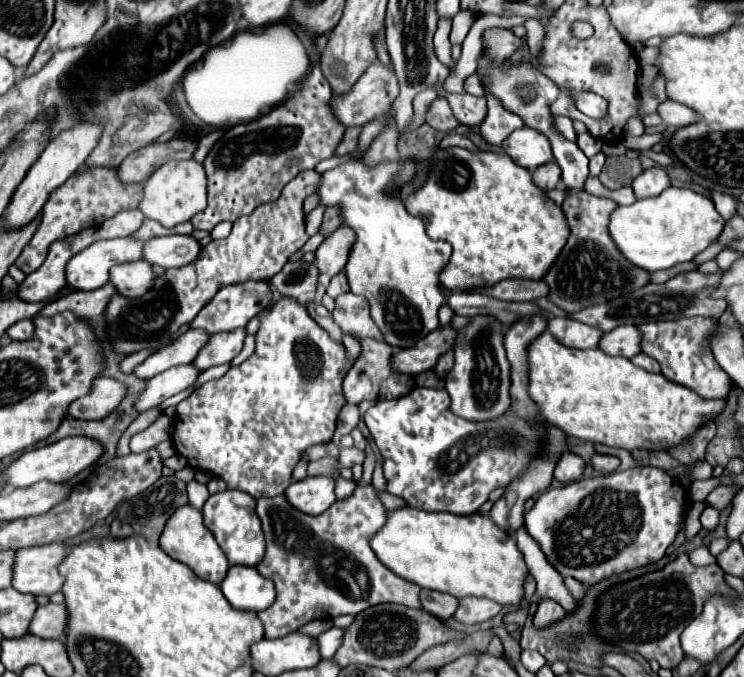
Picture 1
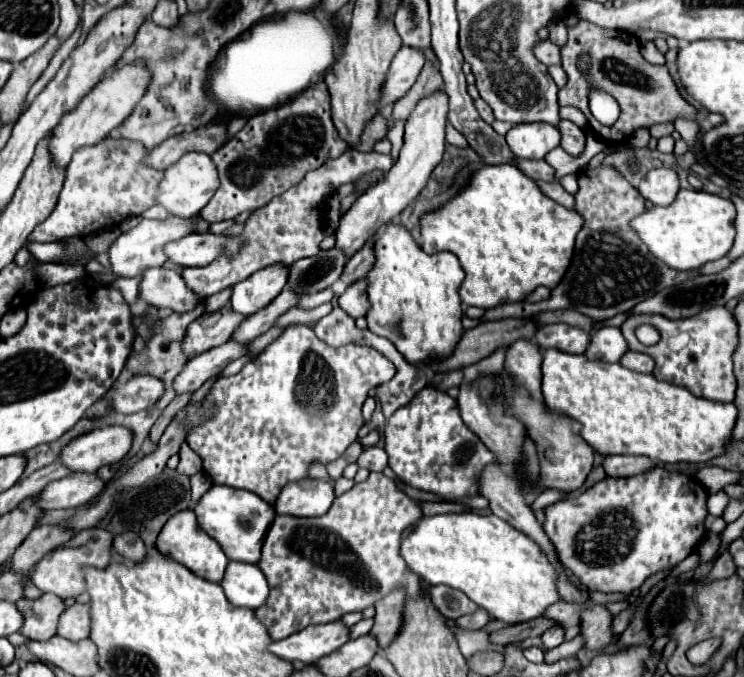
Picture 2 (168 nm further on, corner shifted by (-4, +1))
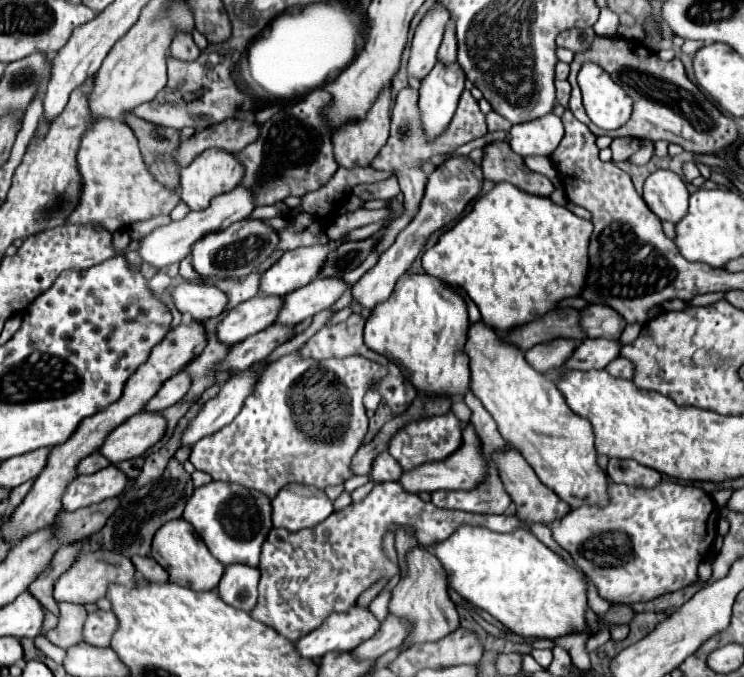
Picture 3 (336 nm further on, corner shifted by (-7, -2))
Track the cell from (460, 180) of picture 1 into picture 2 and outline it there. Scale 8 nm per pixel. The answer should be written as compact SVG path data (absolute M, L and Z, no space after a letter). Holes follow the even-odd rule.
M512 164L482 166L452 200L420 216L422 248L428 254L438 250L454 252L466 272L458 290L462 302L466 306L480 306L486 310L504 302L524 300L524 296L536 286L554 288L570 264L574 238L580 232L582 222L584 220L576 210L568 210L544 196L538 186Z

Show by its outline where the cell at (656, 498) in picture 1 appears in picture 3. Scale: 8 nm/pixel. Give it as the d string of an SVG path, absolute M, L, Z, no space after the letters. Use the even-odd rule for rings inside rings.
M661 481L659 487L655 489L635 489L635 487L627 487L627 485L617 485L617 483L611 483L609 485L609 495L611 495L611 505L599 509L599 507L579 507L579 509L573 509L567 513L567 517L555 521L551 525L551 531L553 531L553 539L573 557L575 565L589 577L589 581L597 587L597 593L609 601L609 603L641 603L641 601L651 601L651 599L657 599L665 593L673 593L677 589L685 589L693 583L699 581L699 573L697 573L697 567L703 559L703 555L709 551L709 547L713 545L715 541L715 535L717 535L717 521L719 521L719 509L715 505L715 501L699 487L691 487L691 485L677 485L673 481Z

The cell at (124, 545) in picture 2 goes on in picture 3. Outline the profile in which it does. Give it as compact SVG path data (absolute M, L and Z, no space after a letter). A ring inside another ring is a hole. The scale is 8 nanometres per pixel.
M133 557L133 565L149 583L167 583L169 581L169 573L151 557Z

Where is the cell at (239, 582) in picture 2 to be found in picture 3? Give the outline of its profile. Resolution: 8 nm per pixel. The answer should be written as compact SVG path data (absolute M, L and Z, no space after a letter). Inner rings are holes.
M229 565L225 567L217 589L225 603L241 611L251 611L257 603L257 583L259 569L249 565Z

